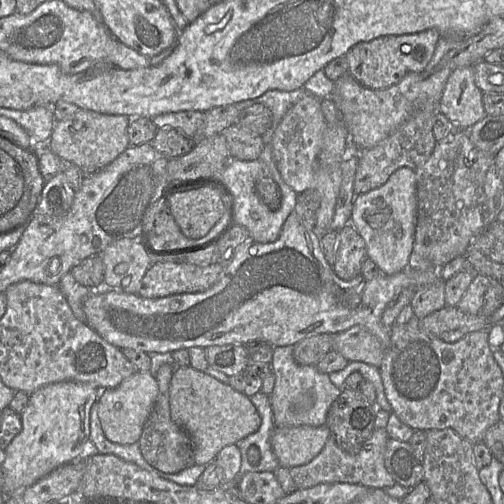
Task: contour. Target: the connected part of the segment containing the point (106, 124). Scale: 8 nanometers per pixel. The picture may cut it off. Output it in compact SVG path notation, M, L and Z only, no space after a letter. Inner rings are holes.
M78 109L70 118L56 121L47 147L65 163L78 167L84 175L92 175L112 163L129 146L127 128L130 118Z

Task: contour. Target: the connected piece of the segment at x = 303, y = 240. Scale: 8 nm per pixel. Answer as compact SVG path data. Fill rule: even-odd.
M293 211L284 222L281 233L276 241L270 243L259 243L253 240L248 240L238 246L231 263L229 263L229 265L224 268L218 281L206 291L198 293L175 294L161 298L143 298L138 294L101 288L93 290L92 293L87 297L83 304L83 311L85 315L85 322L108 343L118 347L121 350L124 348L131 348L135 351L145 352L147 354L152 352L172 353L179 349L190 349L192 347L206 348L210 346L223 346L229 344L245 345L250 341L261 341L263 343L270 344L273 347L289 346L295 345L301 340L310 336L323 333L336 334L343 332L354 325L361 325L365 327L378 339L383 349L386 351L391 344L391 335L390 329L386 328L382 324L381 316L388 303L396 294L405 288L413 288L417 290L436 282L438 279L440 279L439 269L411 270L406 268L403 271L393 275L385 275L381 273L378 277L373 279L366 279L360 274L352 280L343 280L335 274L333 268L325 259L320 245L320 236L318 236L313 230L308 230L305 228L296 212Z

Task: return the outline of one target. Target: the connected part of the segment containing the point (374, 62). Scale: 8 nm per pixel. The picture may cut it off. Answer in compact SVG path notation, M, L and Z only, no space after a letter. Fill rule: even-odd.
M428 29L413 34L382 36L370 42L359 43L345 55L348 62L347 73L366 88L389 88L410 73L425 71L440 38L441 34L437 29Z

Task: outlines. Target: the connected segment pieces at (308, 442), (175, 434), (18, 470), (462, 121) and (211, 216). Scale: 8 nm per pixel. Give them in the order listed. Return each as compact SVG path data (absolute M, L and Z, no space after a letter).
M326 425L275 427L271 445L279 465L290 469L312 461L323 450L330 436Z
M164 364L156 372L156 380L159 387L158 397L138 441L144 459L151 466L167 474L176 474L194 464L191 440L186 431L172 421L170 415L169 386L174 370L175 365Z
M73 381L51 383L29 395L27 406L21 413L22 430L3 451L3 490L6 498L19 495L58 467L78 459L90 450L90 411L96 400L98 388Z
M473 66L458 68L450 74L438 109L463 131L485 117L483 92L475 85Z
M209 186L176 193L167 205L181 232L191 239L203 238L225 213L221 192Z

